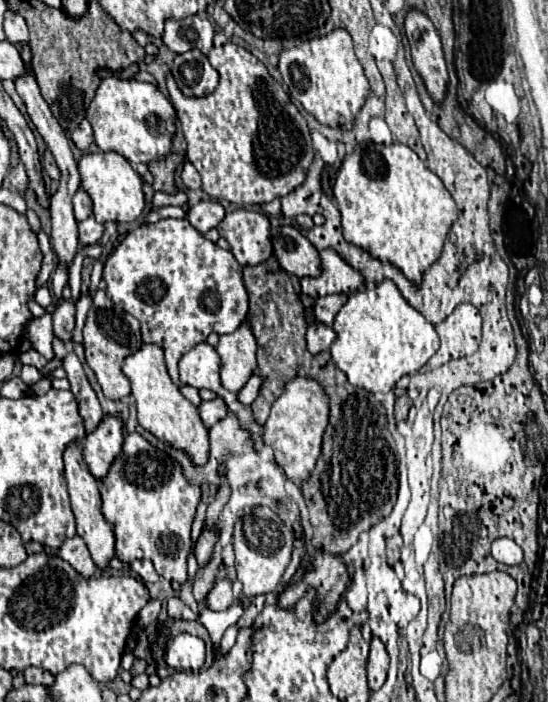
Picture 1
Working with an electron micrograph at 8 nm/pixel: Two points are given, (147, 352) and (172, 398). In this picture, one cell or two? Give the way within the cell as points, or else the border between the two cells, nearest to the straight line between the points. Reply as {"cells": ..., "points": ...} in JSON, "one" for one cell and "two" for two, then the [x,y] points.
{"cells":"one","points":[[168,396]]}

